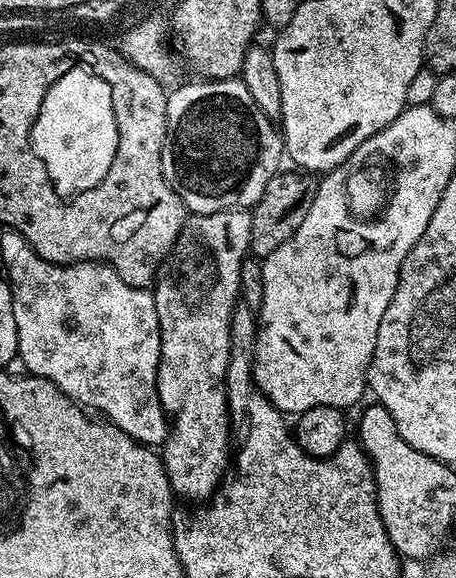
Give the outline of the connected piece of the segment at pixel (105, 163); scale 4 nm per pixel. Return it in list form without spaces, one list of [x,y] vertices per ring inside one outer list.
[[[69,68],[66,74],[60,75],[55,82],[47,86],[39,113],[34,119],[34,126],[30,129],[30,141],[34,154],[44,167],[46,180],[59,197],[73,199],[79,193],[87,193],[92,187],[96,187],[102,182],[104,175],[108,175],[118,146],[118,124],[108,83],[104,83],[104,79],[100,79],[97,72],[89,68]]]

